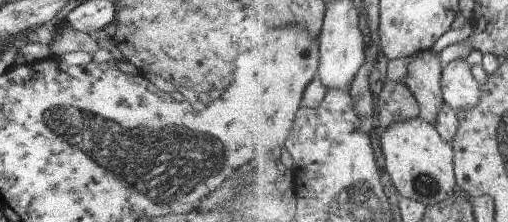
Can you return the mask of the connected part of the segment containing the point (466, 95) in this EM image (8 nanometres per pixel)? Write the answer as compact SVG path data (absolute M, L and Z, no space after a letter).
M459 57L443 69L443 98L458 112L475 107L482 98L481 85L472 76L470 66L464 57Z

